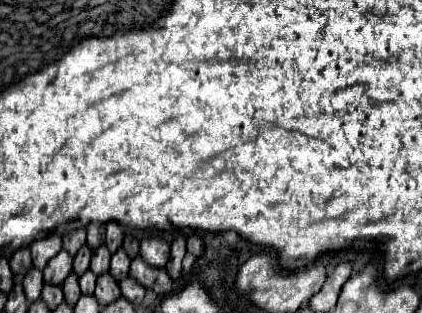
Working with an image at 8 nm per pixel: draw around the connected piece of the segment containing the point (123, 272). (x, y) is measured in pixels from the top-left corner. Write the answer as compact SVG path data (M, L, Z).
M119 249L119 251L111 257L111 271L109 271L109 273L113 275L115 281L129 277L129 263L131 263L131 259L127 257L127 253L125 253L123 249Z

